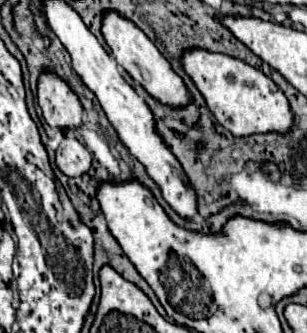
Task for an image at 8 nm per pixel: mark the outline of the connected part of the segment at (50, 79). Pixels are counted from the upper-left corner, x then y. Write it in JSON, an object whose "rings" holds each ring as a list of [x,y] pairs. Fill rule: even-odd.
{"rings":[[[43,69],[37,81],[37,99],[45,121],[51,127],[71,129],[83,123],[85,109],[73,89],[55,71]]]}

